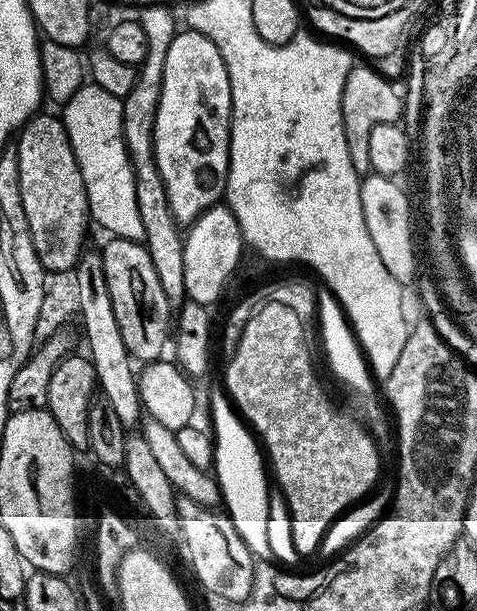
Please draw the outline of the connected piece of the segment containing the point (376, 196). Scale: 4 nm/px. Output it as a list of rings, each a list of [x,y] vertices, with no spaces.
[[[369,175],[361,182],[363,215],[367,219],[367,231],[371,231],[371,243],[383,259],[383,267],[391,271],[396,281],[408,283],[417,273],[417,257],[413,254],[413,225],[409,222],[409,197],[391,177]]]

